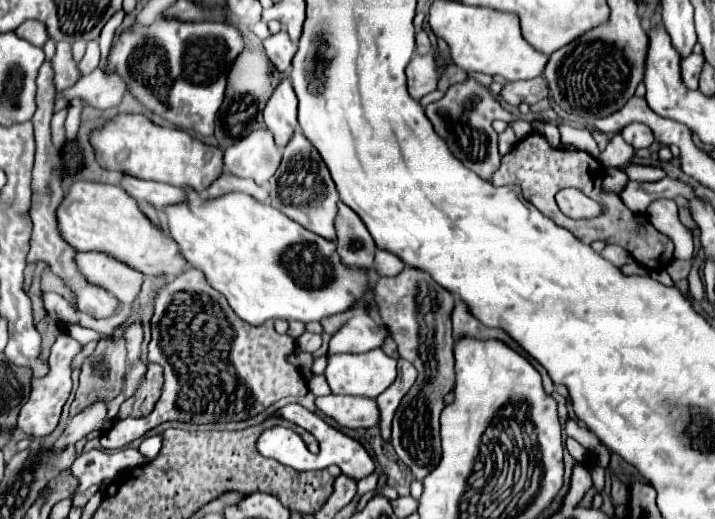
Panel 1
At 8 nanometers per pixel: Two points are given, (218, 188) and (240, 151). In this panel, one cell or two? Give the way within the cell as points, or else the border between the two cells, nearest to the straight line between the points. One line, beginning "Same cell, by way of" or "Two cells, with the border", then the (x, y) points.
Two cells, with the border (224, 171), (227, 171), (228, 173), (231, 173), (235, 176), (240, 176), (241, 178), (251, 179), (252, 181), (255, 181), (257, 184), (265, 185)

